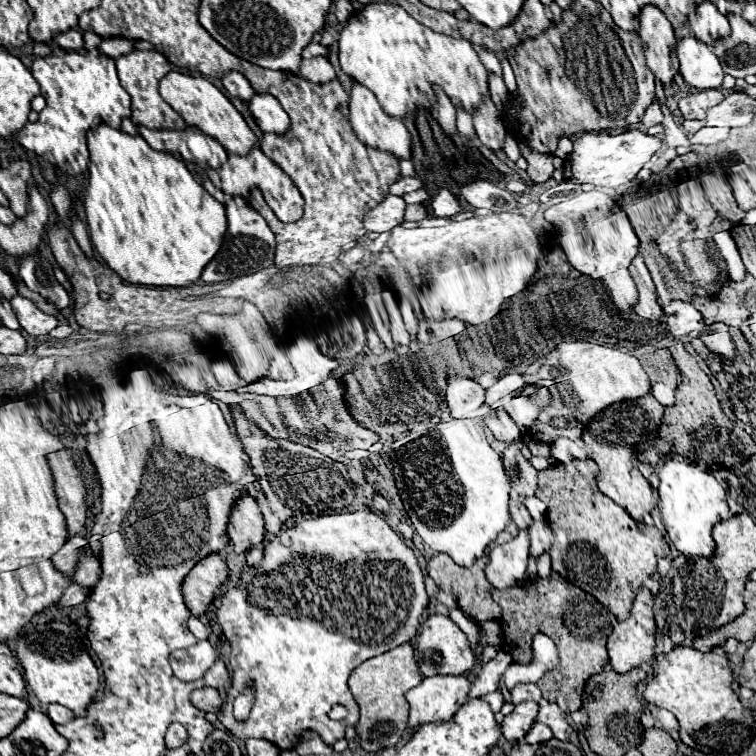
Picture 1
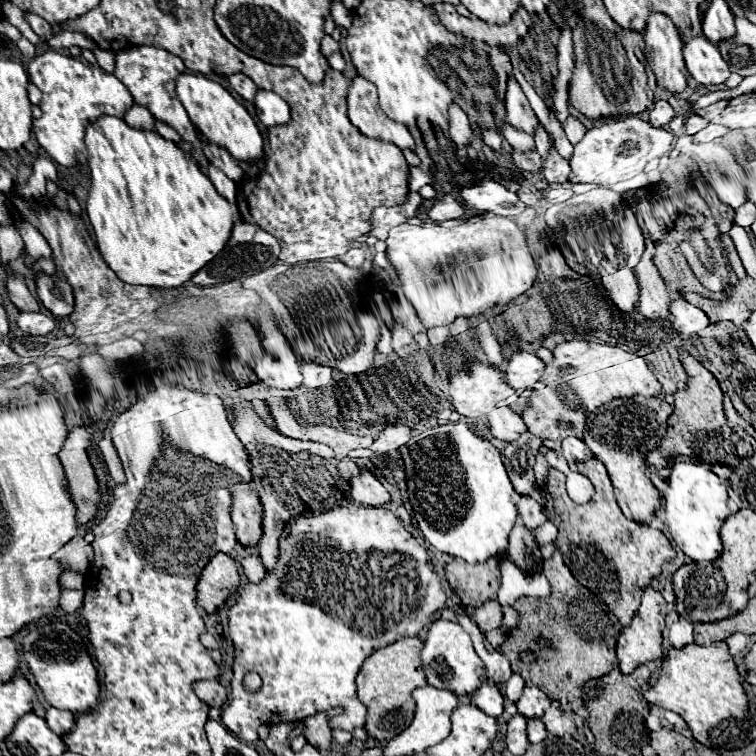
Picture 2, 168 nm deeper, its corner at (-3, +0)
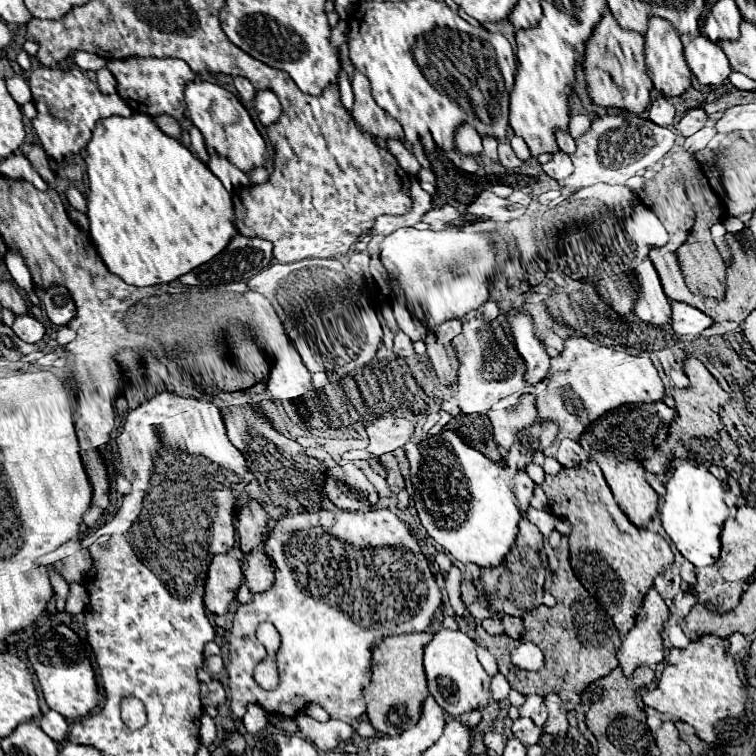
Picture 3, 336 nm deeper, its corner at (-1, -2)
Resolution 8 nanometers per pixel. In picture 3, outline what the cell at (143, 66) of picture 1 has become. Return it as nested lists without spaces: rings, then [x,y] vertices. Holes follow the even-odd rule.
[[[129,57],[129,59],[113,59],[107,63],[109,71],[117,79],[117,93],[127,101],[127,105],[135,113],[143,115],[171,115],[177,121],[185,117],[185,101],[183,89],[189,81],[195,79],[195,73],[181,59],[173,57]]]

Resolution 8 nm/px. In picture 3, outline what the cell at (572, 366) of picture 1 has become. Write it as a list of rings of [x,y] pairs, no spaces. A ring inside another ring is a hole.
[[[569,337],[565,341],[565,349],[551,359],[551,369],[543,383],[545,391],[537,393],[539,421],[559,423],[559,439],[569,437],[573,441],[577,441],[583,429],[599,415],[625,403],[661,401],[665,395],[659,373],[647,355],[633,357],[619,353],[615,349],[589,343],[585,337]]]

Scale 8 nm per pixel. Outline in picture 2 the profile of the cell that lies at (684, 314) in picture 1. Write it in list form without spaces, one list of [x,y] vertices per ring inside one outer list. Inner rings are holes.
[[[675,299],[671,303],[671,315],[673,315],[673,327],[683,335],[695,335],[697,331],[705,329],[709,325],[709,317],[695,305],[687,303],[685,299]]]

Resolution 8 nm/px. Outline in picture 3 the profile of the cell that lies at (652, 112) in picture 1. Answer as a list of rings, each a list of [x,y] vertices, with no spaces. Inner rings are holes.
[[[657,97],[647,109],[647,117],[661,127],[669,127],[675,117],[675,107],[665,97]]]

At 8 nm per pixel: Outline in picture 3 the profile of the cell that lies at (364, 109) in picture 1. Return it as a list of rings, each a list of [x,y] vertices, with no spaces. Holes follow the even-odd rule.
[[[355,71],[353,79],[351,79],[351,87],[355,93],[355,103],[351,109],[351,115],[357,123],[357,127],[371,135],[371,137],[379,137],[379,139],[397,139],[397,141],[405,141],[403,129],[401,125],[389,117],[371,97],[371,83],[369,79]]]

